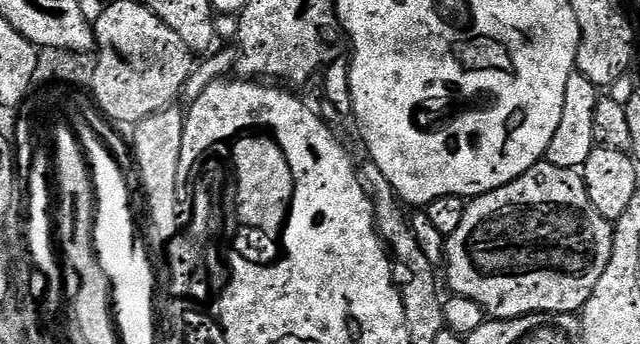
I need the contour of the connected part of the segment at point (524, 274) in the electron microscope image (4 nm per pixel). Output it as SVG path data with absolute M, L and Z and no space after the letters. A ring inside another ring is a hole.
M542 160L536 162L527 172L523 172L515 180L508 182L507 185L495 188L486 194L478 194L466 205L465 215L462 222L459 223L459 228L455 228L455 232L448 235L446 241L449 243L445 246L445 274L443 270L443 278L444 281L445 278L449 281L450 291L453 294L467 296L471 300L475 300L475 304L479 304L497 320L521 318L524 314L577 314L584 310L595 284L599 284L599 276L603 276L603 268L607 268L607 264L611 260L614 229L614 223L608 218L599 216L595 204L591 204L591 200L587 196L584 177L577 170L559 168L555 164Z

